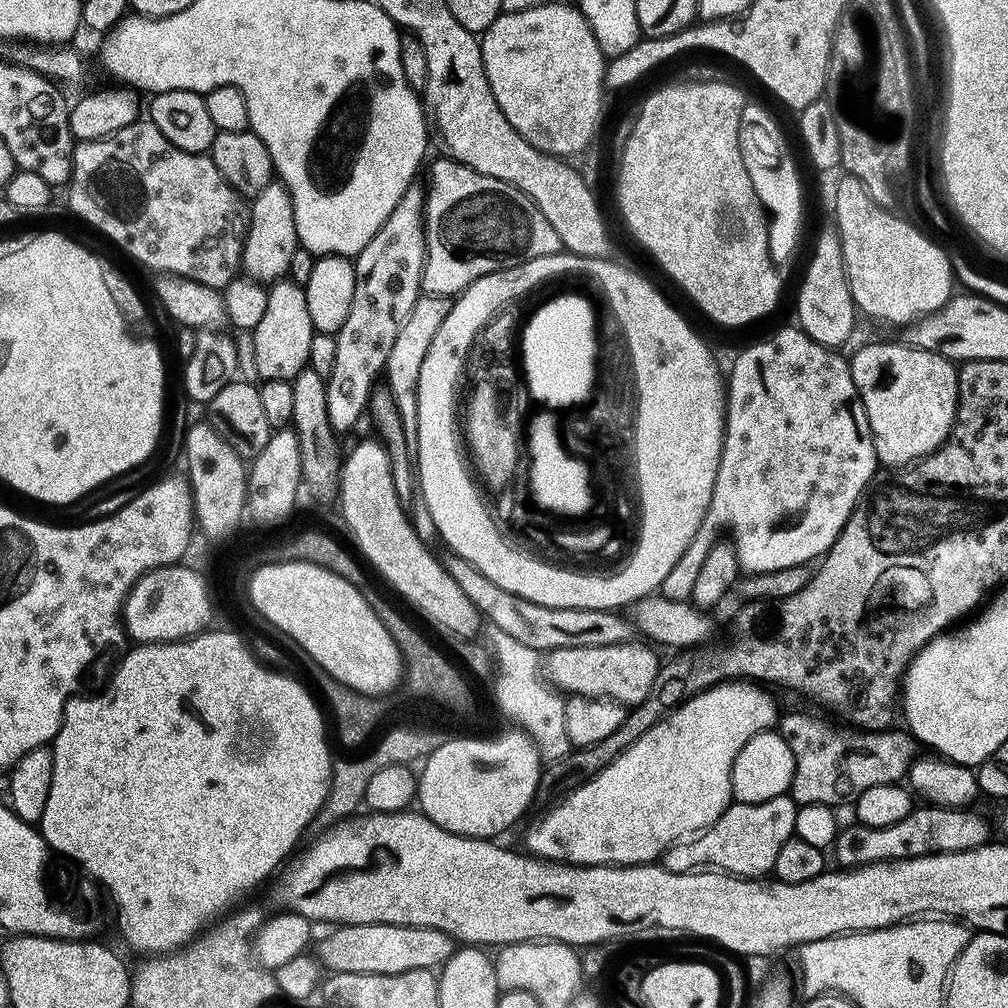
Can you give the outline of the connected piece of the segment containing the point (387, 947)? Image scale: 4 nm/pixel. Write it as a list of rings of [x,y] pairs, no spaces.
[[[348,924],[335,927],[318,944],[316,958],[331,973],[396,974],[416,968],[435,969],[451,957],[455,940],[433,928],[403,927],[401,924]]]

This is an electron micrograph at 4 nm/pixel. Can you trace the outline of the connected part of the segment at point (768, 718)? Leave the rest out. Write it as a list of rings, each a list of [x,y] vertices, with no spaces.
[[[728,678],[673,708],[601,772],[559,797],[545,816],[529,826],[523,847],[541,860],[558,864],[650,864],[689,834],[709,828],[733,803],[731,767],[738,752],[752,735],[769,731],[777,723],[776,704],[771,694],[760,688],[759,683],[744,678]]]

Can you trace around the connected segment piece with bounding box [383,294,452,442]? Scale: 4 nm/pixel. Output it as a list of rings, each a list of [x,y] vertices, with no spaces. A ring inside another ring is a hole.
[[[421,295],[414,310],[406,318],[402,330],[398,330],[398,338],[394,338],[394,346],[390,349],[390,358],[386,358],[383,375],[388,376],[386,387],[392,392],[401,415],[405,438],[409,442],[416,439],[416,391],[418,390],[418,374],[422,370],[422,362],[426,359],[426,350],[430,350],[430,342],[434,342],[434,334],[438,334],[438,326],[452,309],[452,300],[447,296]]]

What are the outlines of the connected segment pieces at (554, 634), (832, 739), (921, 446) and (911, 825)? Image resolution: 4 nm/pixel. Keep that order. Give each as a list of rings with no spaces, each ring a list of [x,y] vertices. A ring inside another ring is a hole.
[[[449,555],[445,559],[444,565],[447,572],[454,582],[458,583],[462,592],[466,594],[470,602],[474,602],[475,608],[480,614],[491,624],[494,624],[500,630],[516,641],[534,648],[542,654],[546,654],[554,649],[570,649],[574,646],[612,646],[614,644],[627,644],[633,639],[634,629],[631,619],[624,620],[619,611],[610,608],[562,608],[562,607],[544,607],[538,603],[532,603],[528,599],[518,598],[517,595],[510,594],[509,591],[502,589],[500,586],[495,586],[494,582],[490,582],[484,574],[478,570],[474,570],[472,566],[464,559],[457,556]]]
[[[792,712],[781,719],[778,731],[787,740],[793,751],[796,769],[790,795],[797,805],[810,803],[855,805],[856,799],[870,786],[900,784],[916,761],[918,741],[907,731],[885,730],[866,732],[831,728],[824,720],[816,716],[807,716],[804,712]]]
[[[864,344],[850,356],[854,386],[868,415],[877,461],[889,469],[911,464],[941,448],[952,433],[960,393],[953,361],[900,344]]]
[[[936,805],[915,807],[902,821],[888,827],[866,827],[853,824],[843,827],[832,845],[836,860],[844,868],[863,866],[878,861],[908,860],[940,852],[964,852],[980,848],[991,841],[990,826],[972,810],[940,808]]]

